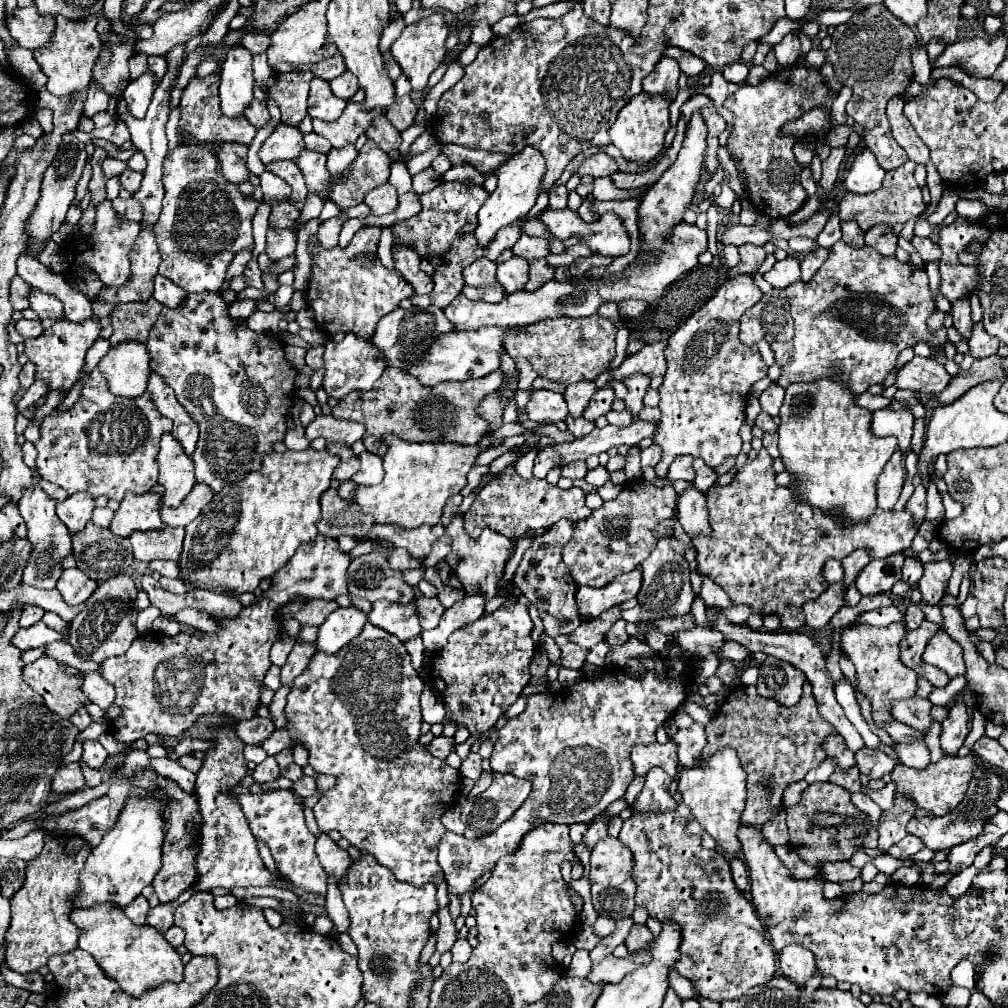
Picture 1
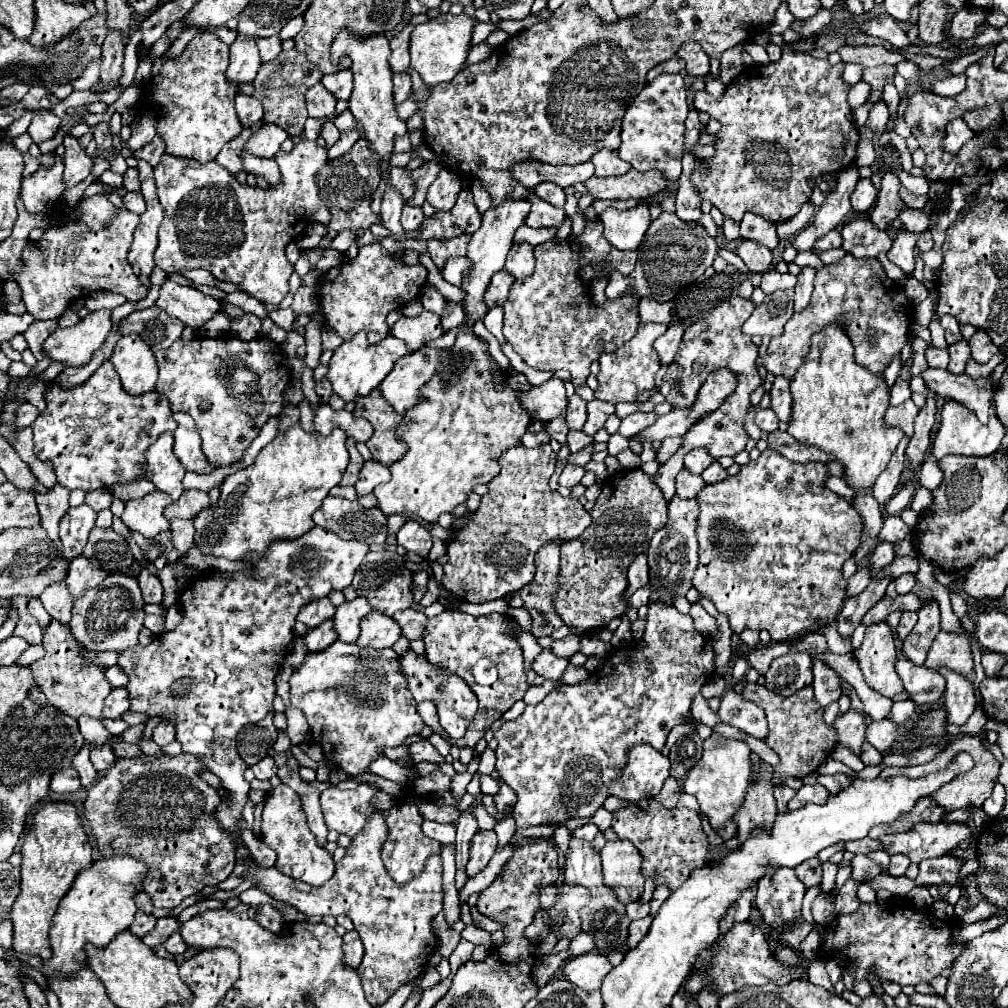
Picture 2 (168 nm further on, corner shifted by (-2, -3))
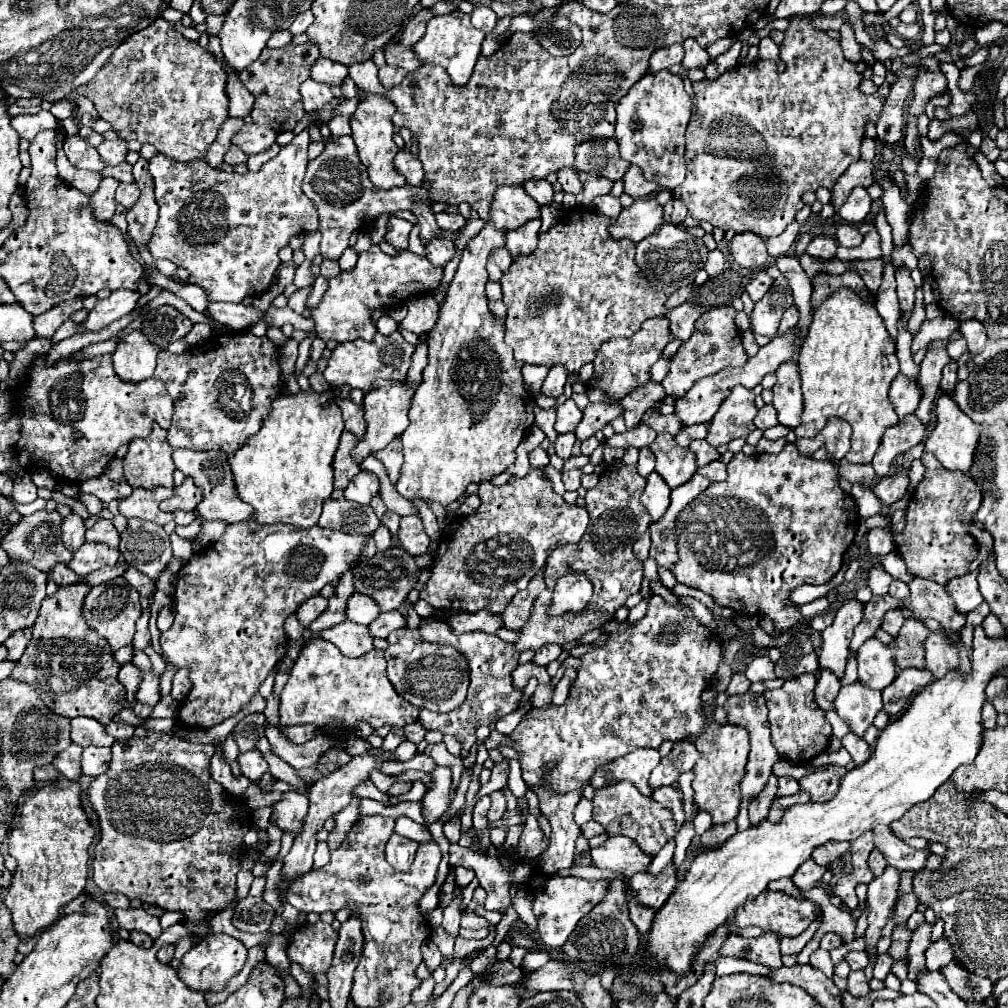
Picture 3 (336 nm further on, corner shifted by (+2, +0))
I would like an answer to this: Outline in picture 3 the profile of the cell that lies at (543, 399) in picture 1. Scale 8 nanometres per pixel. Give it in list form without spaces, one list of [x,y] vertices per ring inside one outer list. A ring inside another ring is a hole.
[[[558,364],[558,366],[552,366],[550,372],[548,372],[548,378],[542,386],[542,394],[548,394],[548,396],[562,396],[564,392],[564,384],[566,384],[566,378],[568,378],[568,370],[566,366]]]

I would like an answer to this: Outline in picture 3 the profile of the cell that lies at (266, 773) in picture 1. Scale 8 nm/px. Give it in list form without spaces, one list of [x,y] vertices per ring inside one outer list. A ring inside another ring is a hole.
[[[248,750],[238,754],[238,766],[240,766],[240,772],[252,782],[258,782],[262,774],[268,770],[268,764],[262,762],[262,756],[258,756],[258,750]]]

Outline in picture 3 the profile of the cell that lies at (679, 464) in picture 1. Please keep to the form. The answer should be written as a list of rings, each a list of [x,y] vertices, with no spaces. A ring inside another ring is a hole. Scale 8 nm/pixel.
[[[692,440],[690,450],[696,454],[698,466],[704,466],[704,464],[710,464],[714,460],[720,460],[720,452],[714,446],[710,446],[706,440]]]

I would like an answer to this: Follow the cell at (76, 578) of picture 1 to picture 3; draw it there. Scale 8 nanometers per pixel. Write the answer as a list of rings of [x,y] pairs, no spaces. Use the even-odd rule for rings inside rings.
[[[84,542],[78,552],[74,552],[74,558],[70,562],[70,568],[78,576],[86,576],[98,568],[104,566],[116,566],[120,558],[118,548],[110,548],[102,542]]]

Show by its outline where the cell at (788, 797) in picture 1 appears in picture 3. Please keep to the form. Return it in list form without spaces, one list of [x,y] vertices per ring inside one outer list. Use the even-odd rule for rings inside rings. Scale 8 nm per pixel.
[[[772,774],[759,796],[749,805],[748,816],[751,825],[758,825],[768,816],[771,804],[775,798],[775,790],[778,786],[778,777]]]

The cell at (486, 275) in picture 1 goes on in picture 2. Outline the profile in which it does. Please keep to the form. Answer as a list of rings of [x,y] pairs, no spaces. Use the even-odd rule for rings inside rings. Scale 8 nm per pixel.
[[[452,257],[446,261],[446,267],[442,271],[442,277],[452,283],[452,285],[462,285],[464,283],[464,277],[468,275],[470,271],[470,259],[468,257]]]

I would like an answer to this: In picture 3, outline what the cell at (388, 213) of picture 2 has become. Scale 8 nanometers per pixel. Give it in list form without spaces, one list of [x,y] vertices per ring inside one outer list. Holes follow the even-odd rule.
[[[364,94],[364,96],[366,96],[366,100],[358,104],[358,108],[354,112],[354,124],[352,124],[352,138],[356,142],[360,162],[368,168],[370,180],[376,184],[376,188],[388,190],[394,186],[404,186],[406,178],[402,174],[398,174],[398,170],[394,168],[394,156],[398,152],[398,146],[392,140],[392,134],[394,134],[392,114],[396,112],[396,108],[394,108],[394,104],[390,104],[386,98],[378,96],[378,94]]]

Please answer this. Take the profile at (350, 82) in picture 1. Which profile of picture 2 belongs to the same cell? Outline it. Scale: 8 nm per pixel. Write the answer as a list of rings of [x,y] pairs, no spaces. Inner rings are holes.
[[[350,69],[336,71],[334,75],[324,75],[322,77],[322,83],[324,83],[324,87],[336,99],[342,99],[342,101],[348,101],[350,99],[350,93],[352,93],[352,75],[350,75]]]

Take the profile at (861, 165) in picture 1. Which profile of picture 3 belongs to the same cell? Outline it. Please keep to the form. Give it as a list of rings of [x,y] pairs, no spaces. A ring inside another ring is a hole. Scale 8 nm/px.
[[[854,188],[846,198],[846,202],[838,208],[838,216],[848,224],[860,224],[866,220],[870,206],[872,206],[872,200],[866,188]]]

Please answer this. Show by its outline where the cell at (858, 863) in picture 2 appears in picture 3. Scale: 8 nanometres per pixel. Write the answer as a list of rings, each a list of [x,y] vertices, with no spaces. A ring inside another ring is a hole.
[[[874,848],[872,852],[870,852],[870,858],[868,858],[868,864],[870,864],[870,868],[874,870],[874,874],[876,876],[880,876],[884,870],[886,870],[886,858],[882,856],[882,852],[878,850],[878,848]]]

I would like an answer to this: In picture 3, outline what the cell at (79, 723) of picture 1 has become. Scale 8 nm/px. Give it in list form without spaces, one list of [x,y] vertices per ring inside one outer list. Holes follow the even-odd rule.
[[[72,718],[70,720],[70,738],[74,744],[80,744],[80,746],[94,746],[98,747],[111,747],[112,742],[115,742],[114,738],[110,738],[106,732],[104,732],[104,726],[98,724],[96,720],[90,720],[90,718]]]

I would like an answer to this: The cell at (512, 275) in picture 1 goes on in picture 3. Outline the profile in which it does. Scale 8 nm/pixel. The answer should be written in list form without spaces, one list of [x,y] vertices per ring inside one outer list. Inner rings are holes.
[[[528,220],[524,226],[506,232],[506,248],[510,250],[512,256],[524,256],[532,252],[538,244],[538,230],[540,230],[540,220]]]

